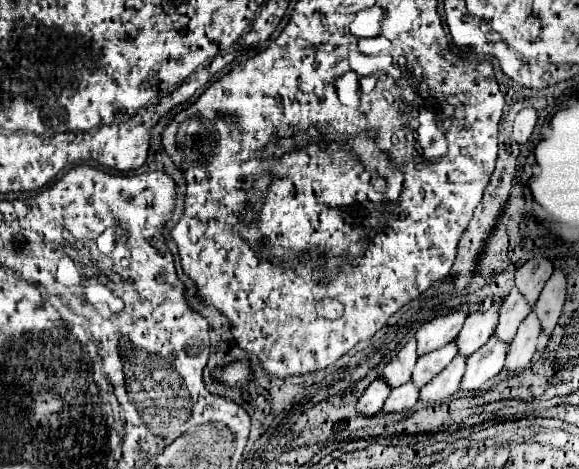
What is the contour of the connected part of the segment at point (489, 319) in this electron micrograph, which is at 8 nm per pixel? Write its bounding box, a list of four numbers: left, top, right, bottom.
[457,304,501,356]

